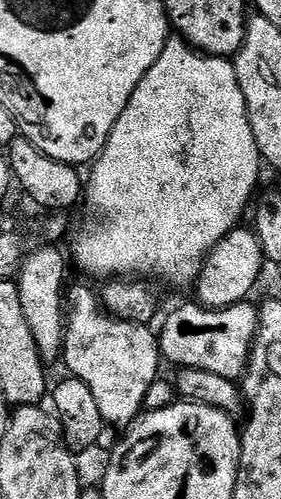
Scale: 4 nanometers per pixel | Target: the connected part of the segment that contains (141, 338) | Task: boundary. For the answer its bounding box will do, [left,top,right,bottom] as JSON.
[63,286,159,427]

